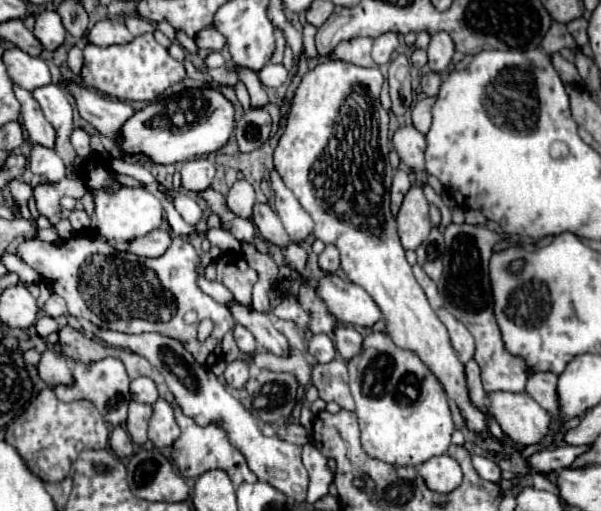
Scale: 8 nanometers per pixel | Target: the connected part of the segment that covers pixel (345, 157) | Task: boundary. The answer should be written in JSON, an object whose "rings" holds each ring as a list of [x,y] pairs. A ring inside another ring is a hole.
{"rings":[[[328,60],[310,70],[294,92],[292,110],[274,152],[274,164],[284,184],[312,216],[314,236],[324,244],[334,244],[340,250],[342,270],[348,280],[362,286],[374,298],[384,314],[388,336],[394,340],[394,344],[404,350],[412,350],[430,368],[430,372],[442,382],[448,398],[460,408],[468,430],[482,434],[488,428],[488,414],[478,410],[470,400],[464,364],[458,360],[450,344],[446,326],[430,308],[422,286],[416,284],[412,266],[408,264],[398,238],[396,220],[390,214],[390,184],[394,170],[388,162],[388,112],[380,104],[380,88],[382,74],[378,68],[360,68],[342,60]]]}

